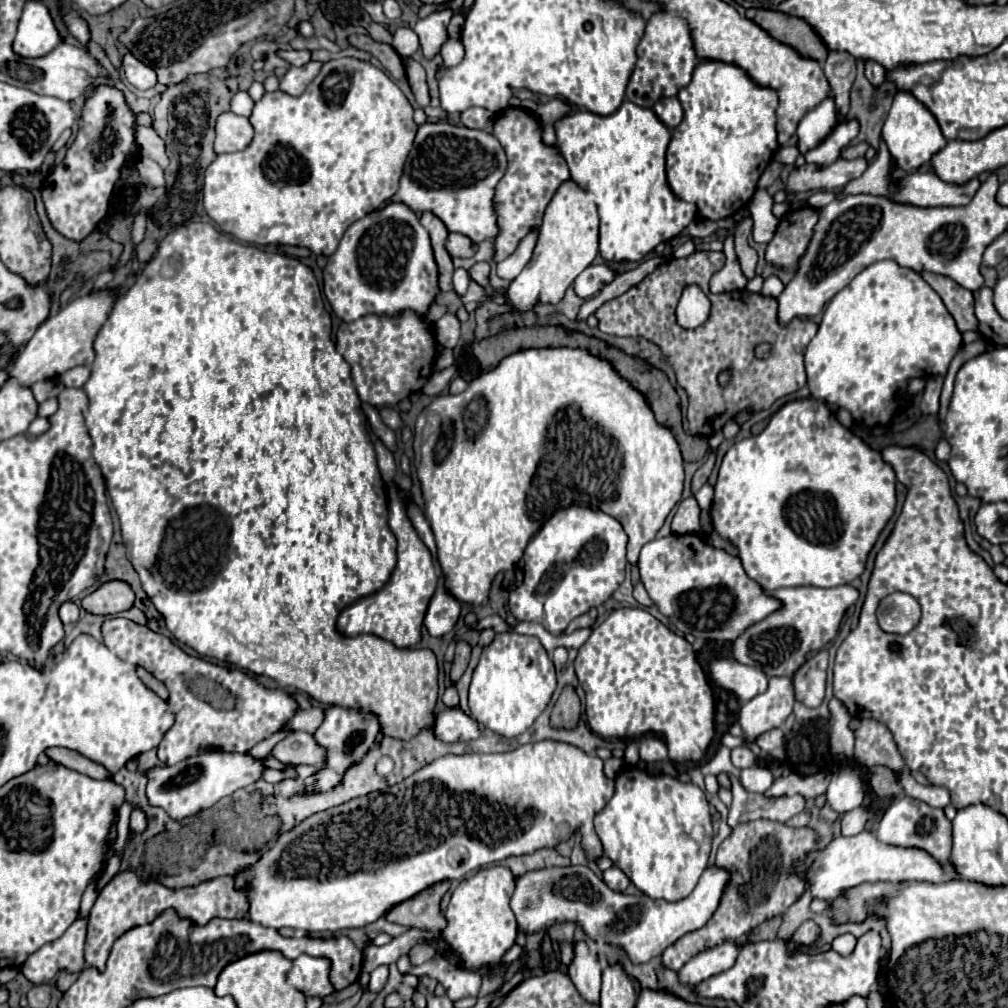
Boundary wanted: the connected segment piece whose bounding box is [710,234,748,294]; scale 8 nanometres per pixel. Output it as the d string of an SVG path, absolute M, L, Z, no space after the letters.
M728 234L730 240L724 242L724 254L726 254L726 266L716 272L710 280L710 290L720 294L720 292L732 292L732 290L744 290L746 288L746 276L742 274L740 270L740 264L738 264L738 258L734 254L734 234Z

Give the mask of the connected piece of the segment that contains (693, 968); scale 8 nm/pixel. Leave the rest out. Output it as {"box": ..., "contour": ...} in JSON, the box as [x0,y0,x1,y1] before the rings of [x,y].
{"box":[678,942,740,986],"contour":[[[724,942],[720,946],[704,950],[696,954],[688,964],[684,964],[684,968],[678,970],[678,980],[682,984],[696,986],[706,978],[728,970],[736,962],[738,952],[740,952],[738,946],[732,942]]]}

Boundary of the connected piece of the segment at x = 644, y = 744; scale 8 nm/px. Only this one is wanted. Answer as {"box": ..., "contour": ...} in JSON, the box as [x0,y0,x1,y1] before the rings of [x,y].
{"box":[638,736,668,762],"contour":[[[644,736],[640,740],[638,750],[640,750],[640,760],[644,760],[644,762],[656,762],[656,760],[664,760],[668,756],[666,744],[656,736]]]}

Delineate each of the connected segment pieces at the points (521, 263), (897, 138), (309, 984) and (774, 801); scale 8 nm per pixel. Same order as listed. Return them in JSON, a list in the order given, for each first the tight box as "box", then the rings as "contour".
[{"box":[498,230,538,280],"contour":[[[532,230],[516,248],[514,254],[510,254],[506,260],[502,260],[498,264],[498,276],[504,280],[514,280],[522,268],[528,264],[528,260],[532,258],[532,250],[536,246],[536,238],[538,238],[538,230]]]},{"box":[882,90,946,172],"contour":[[[906,90],[896,92],[892,106],[890,106],[890,112],[888,112],[888,118],[886,118],[884,128],[882,128],[882,136],[888,144],[892,158],[896,160],[898,168],[902,168],[906,172],[918,170],[922,164],[930,162],[930,158],[938,150],[942,150],[946,146],[946,138],[942,136],[942,130],[934,118],[934,114],[920,100],[916,100],[916,96],[912,96]]]},{"box":[288,954,334,998],"contour":[[[300,954],[292,960],[292,970],[288,972],[288,982],[298,988],[304,996],[324,998],[334,992],[330,982],[330,964],[324,958]]]},{"box":[728,776,804,828],"contour":[[[736,776],[732,780],[732,806],[728,814],[728,824],[734,828],[740,822],[750,820],[774,820],[774,822],[786,822],[792,816],[800,814],[804,810],[804,796],[780,796],[780,798],[766,798],[754,792],[746,792]]]}]

